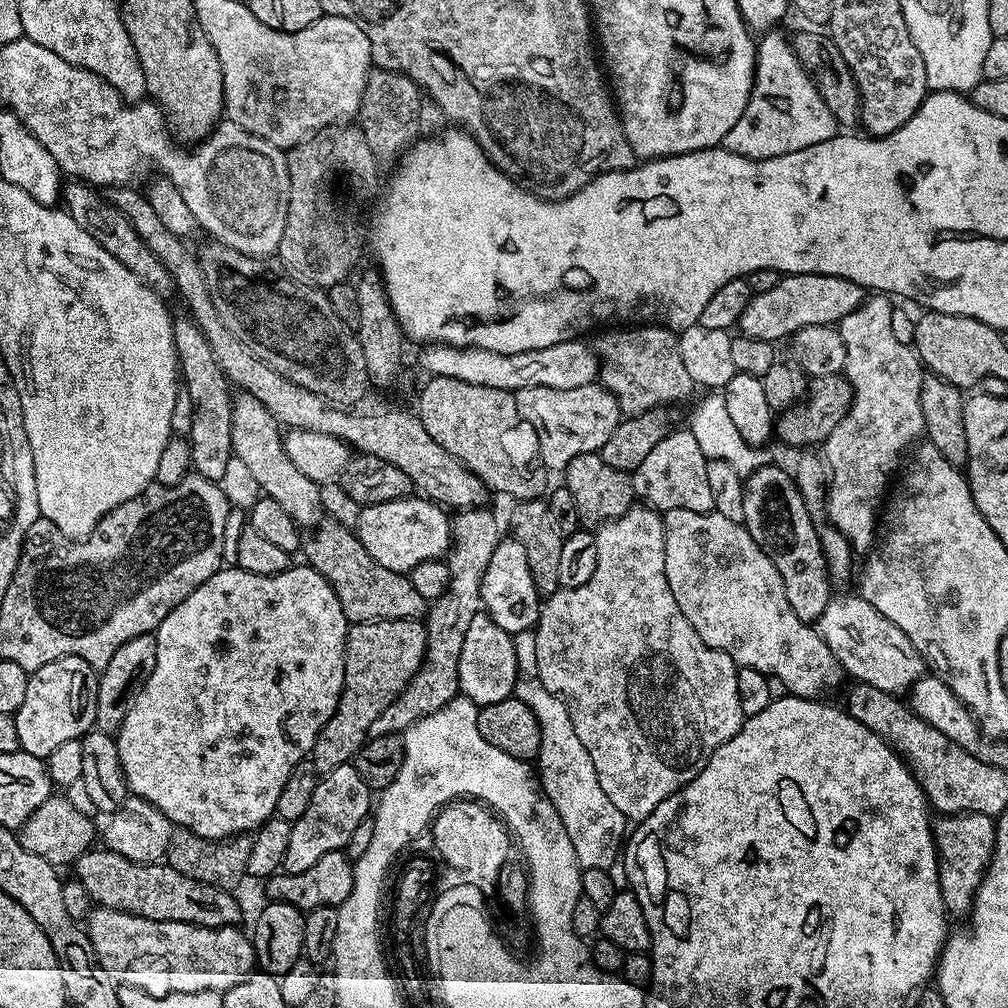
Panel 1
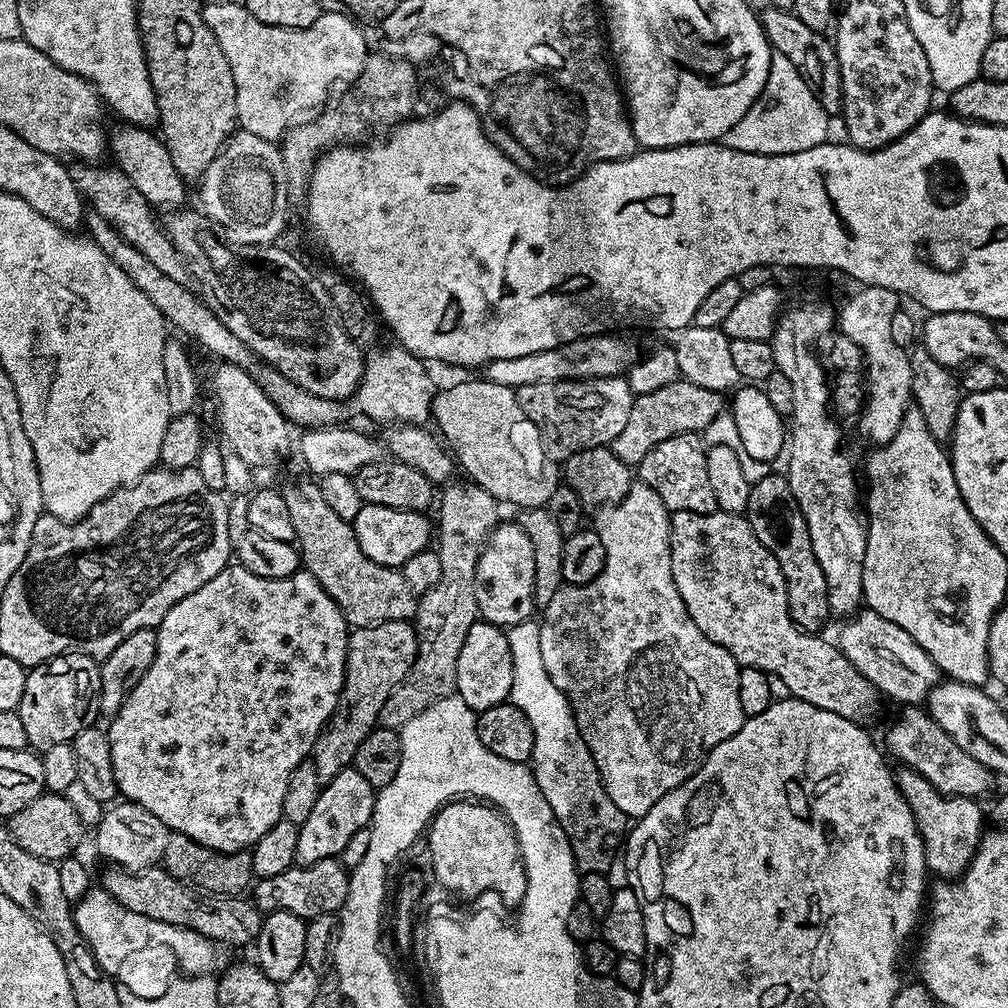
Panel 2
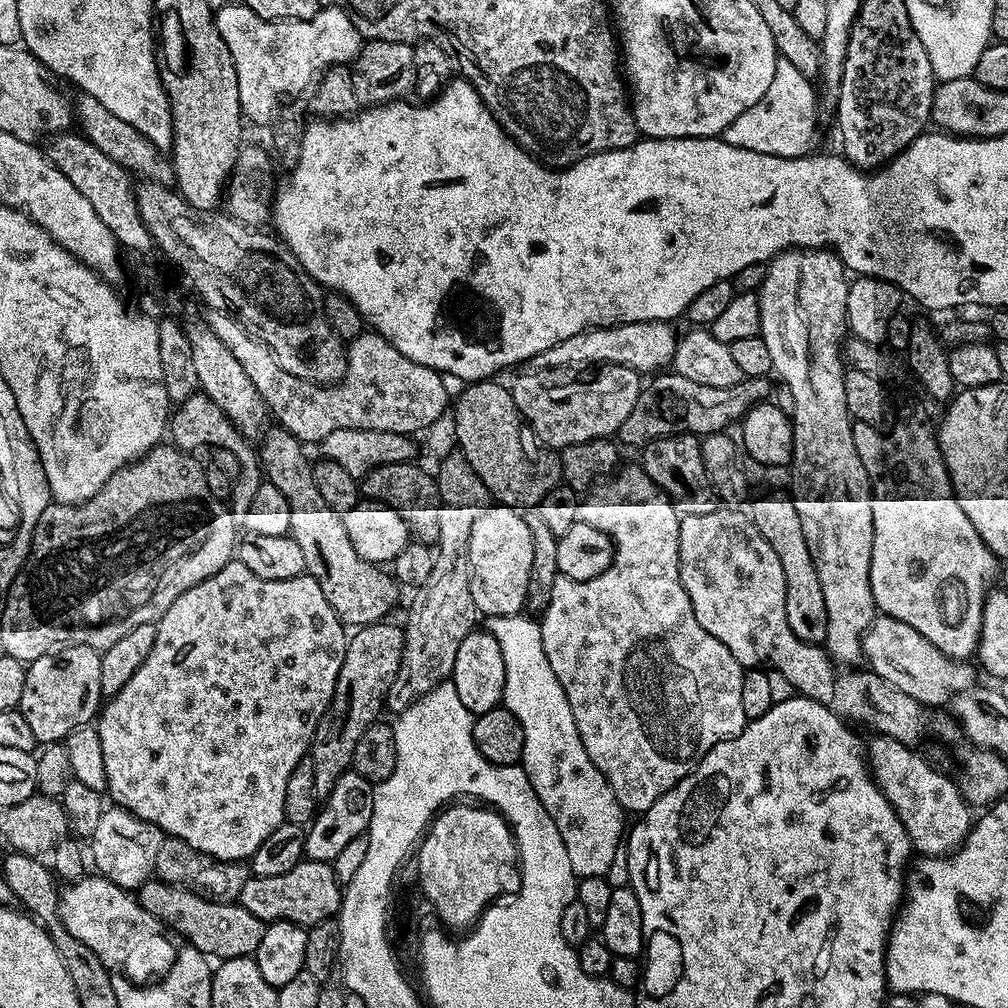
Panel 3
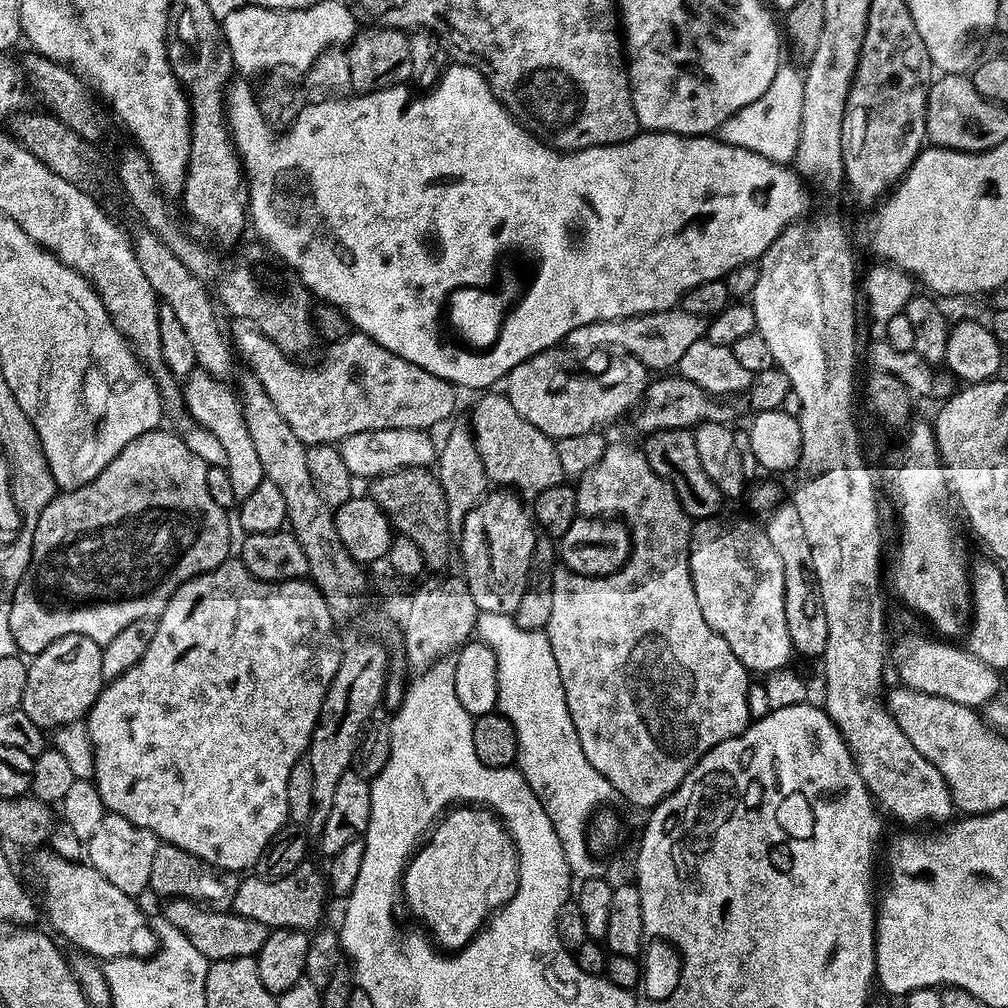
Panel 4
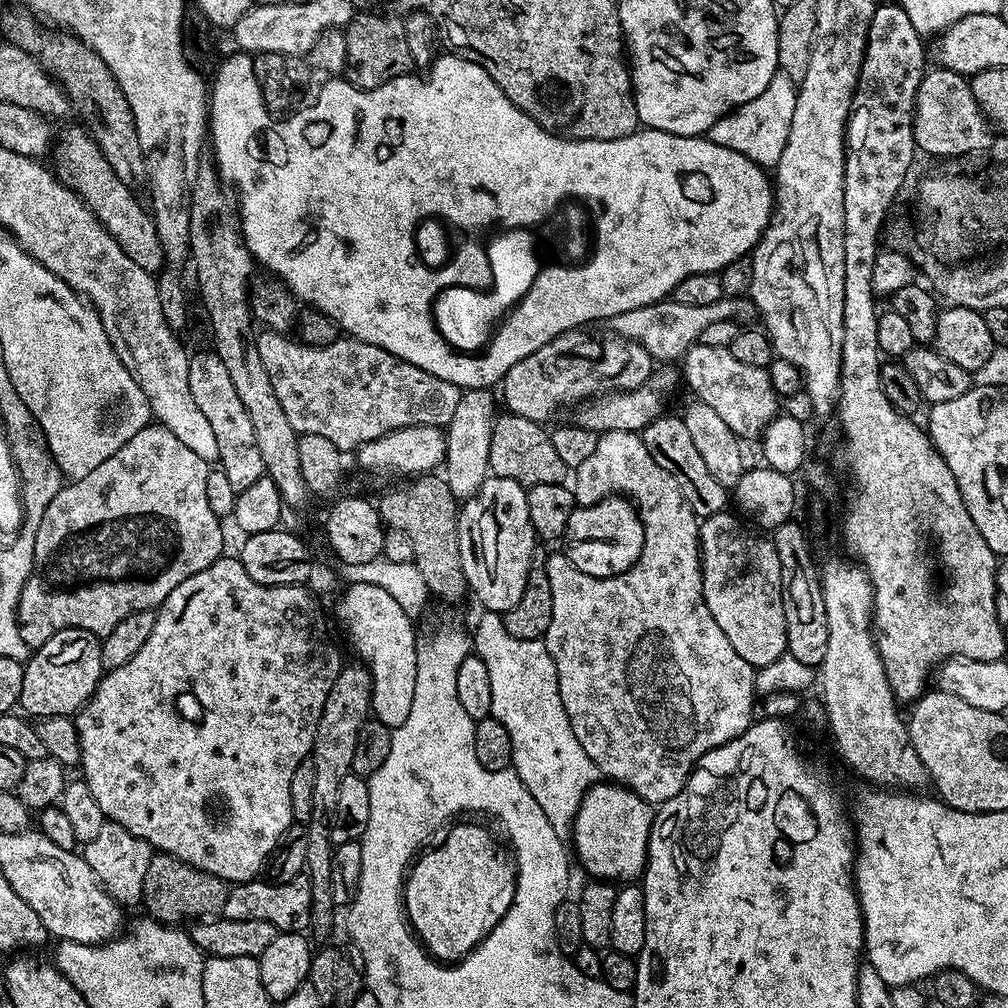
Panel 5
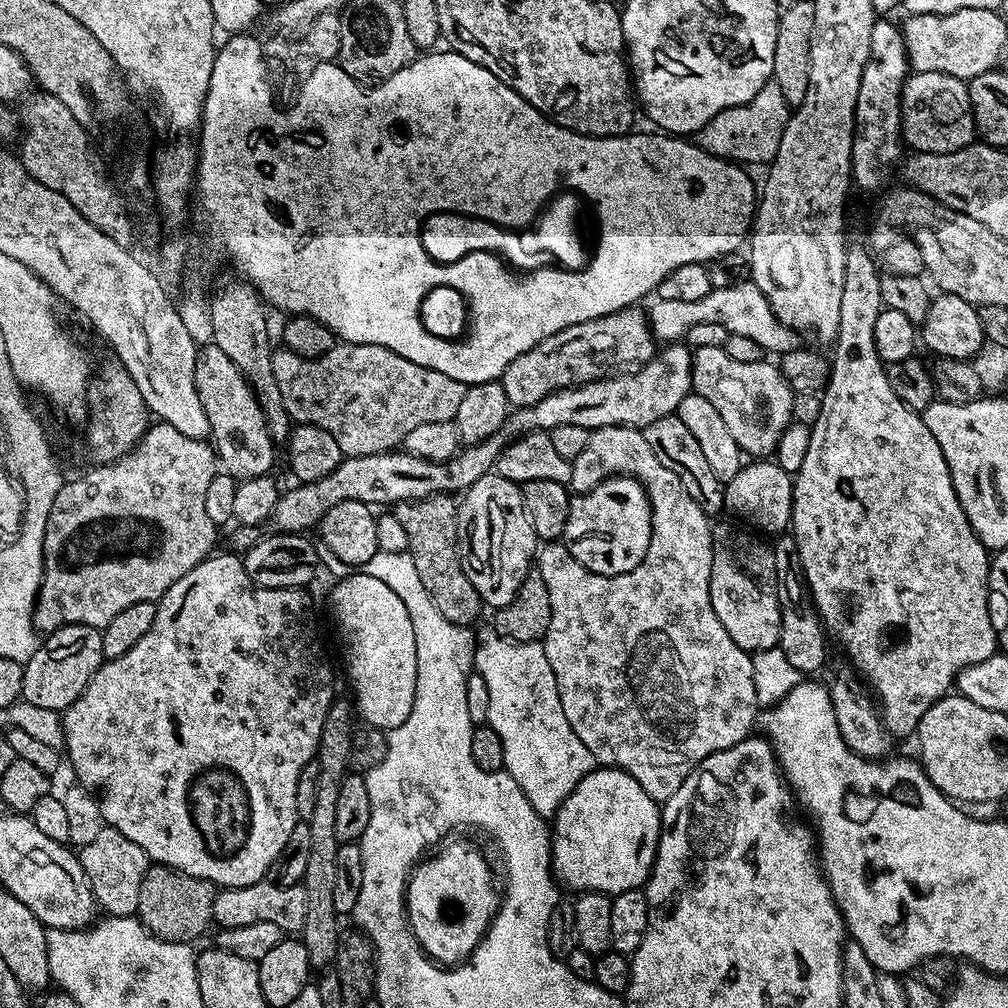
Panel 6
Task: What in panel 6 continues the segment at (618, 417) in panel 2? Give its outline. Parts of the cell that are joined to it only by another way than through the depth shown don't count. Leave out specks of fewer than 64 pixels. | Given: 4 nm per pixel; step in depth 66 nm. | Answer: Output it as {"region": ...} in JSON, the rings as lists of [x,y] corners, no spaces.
{"region":[[[640,306],[623,308],[614,314],[590,318],[574,326],[542,338],[538,346],[518,354],[510,366],[506,366],[500,385],[506,390],[506,398],[513,409],[534,406],[550,394],[563,388],[573,388],[591,380],[602,380],[605,376],[625,366],[639,366],[650,362],[658,351],[658,341],[652,334],[645,309]]]}

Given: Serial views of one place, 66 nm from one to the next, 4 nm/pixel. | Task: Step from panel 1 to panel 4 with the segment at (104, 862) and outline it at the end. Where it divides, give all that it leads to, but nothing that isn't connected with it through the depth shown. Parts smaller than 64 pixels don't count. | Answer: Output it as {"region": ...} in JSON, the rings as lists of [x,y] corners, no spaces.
{"region":[[[168,900],[162,909],[162,915],[170,926],[182,930],[190,943],[198,949],[208,961],[229,960],[230,958],[256,957],[262,950],[262,942],[266,942],[269,929],[262,922],[254,922],[254,918],[242,918],[237,912],[213,912],[192,900]]]}

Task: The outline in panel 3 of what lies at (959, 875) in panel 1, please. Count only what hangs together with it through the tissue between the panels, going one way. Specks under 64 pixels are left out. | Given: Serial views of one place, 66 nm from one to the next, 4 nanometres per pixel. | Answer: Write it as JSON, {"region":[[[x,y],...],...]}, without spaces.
{"region":[[[876,734],[873,740],[866,744],[866,763],[871,771],[876,785],[886,794],[886,798],[898,814],[900,821],[906,826],[913,849],[920,856],[950,856],[960,843],[968,836],[974,823],[973,809],[964,801],[960,785],[955,779],[947,780],[930,761],[916,753],[915,747],[898,742],[894,738]]]}

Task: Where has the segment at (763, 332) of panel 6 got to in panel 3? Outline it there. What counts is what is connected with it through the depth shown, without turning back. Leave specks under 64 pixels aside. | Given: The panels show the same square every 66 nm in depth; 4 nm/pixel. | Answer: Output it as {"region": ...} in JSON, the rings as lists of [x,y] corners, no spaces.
{"region":[[[667,320],[612,324],[609,328],[587,328],[584,332],[574,334],[574,338],[566,338],[566,342],[558,342],[558,346],[550,346],[550,350],[538,354],[530,364],[533,369],[561,370],[576,368],[579,364],[596,364],[595,366],[617,364],[632,368],[641,374],[656,374],[671,365],[676,353],[678,332],[672,328],[675,327]]]}

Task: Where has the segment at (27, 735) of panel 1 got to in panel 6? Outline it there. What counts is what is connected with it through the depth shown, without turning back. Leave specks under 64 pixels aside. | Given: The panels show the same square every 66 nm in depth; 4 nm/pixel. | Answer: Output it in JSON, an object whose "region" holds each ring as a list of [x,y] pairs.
{"region":[[[67,624],[43,637],[40,649],[31,653],[24,665],[22,699],[34,706],[63,713],[86,690],[90,678],[105,661],[102,654],[102,631],[85,624]]]}

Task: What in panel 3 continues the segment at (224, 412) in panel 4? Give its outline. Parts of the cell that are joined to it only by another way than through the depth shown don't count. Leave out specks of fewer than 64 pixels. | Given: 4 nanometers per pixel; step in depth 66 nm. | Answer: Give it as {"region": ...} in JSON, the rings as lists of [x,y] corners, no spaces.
{"region":[[[203,394],[186,398],[186,402],[179,404],[175,411],[171,413],[170,440],[181,452],[189,454],[195,453],[197,451],[195,448],[200,448],[203,444],[213,444],[211,446],[213,449],[234,454],[239,464],[239,470],[237,474],[233,475],[228,505],[234,516],[242,518],[245,512],[249,510],[250,503],[255,497],[255,491],[258,490],[258,486],[262,483],[264,475],[257,449],[249,441],[245,440],[243,434],[232,425],[230,418],[226,418],[226,414],[220,407],[210,397]]]}

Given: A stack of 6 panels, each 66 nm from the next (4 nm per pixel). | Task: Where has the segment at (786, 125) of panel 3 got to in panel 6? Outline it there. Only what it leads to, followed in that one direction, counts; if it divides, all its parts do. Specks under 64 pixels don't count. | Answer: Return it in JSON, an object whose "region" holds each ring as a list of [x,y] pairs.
{"region":[[[769,82],[762,86],[762,90],[758,90],[758,94],[754,94],[754,98],[750,98],[750,102],[719,112],[706,127],[700,129],[698,143],[712,156],[721,156],[724,160],[739,162],[744,166],[753,166],[752,164],[764,166],[776,156],[778,142],[782,138],[784,127],[788,125],[789,115],[790,109],[782,98],[782,90],[774,82]]]}

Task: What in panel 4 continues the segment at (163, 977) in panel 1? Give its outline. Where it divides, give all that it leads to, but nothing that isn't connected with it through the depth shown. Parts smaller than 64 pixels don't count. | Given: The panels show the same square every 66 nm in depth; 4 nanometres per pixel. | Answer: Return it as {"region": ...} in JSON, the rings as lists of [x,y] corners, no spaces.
{"region":[[[40,850],[33,856],[36,857],[32,860],[32,872],[44,895],[42,912],[48,915],[53,928],[51,931],[61,941],[69,940],[73,949],[95,956],[100,962],[123,956],[147,958],[156,951],[156,933],[149,917],[144,917],[143,910],[136,905],[139,903],[133,897],[122,894],[118,886],[106,882],[106,878],[102,878],[91,864],[67,860],[51,850]]]}

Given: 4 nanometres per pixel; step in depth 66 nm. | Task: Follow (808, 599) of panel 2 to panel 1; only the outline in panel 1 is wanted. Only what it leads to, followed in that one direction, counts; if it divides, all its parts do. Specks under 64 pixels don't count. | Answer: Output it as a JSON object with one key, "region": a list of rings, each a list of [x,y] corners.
{"region":[[[776,462],[764,465],[745,479],[742,523],[754,542],[762,546],[766,558],[774,562],[778,574],[782,574],[782,586],[786,586],[786,598],[794,614],[800,620],[815,622],[834,598],[834,581],[828,574],[828,559],[820,545],[818,527],[812,521],[813,513],[796,488],[795,479],[778,465]]]}

